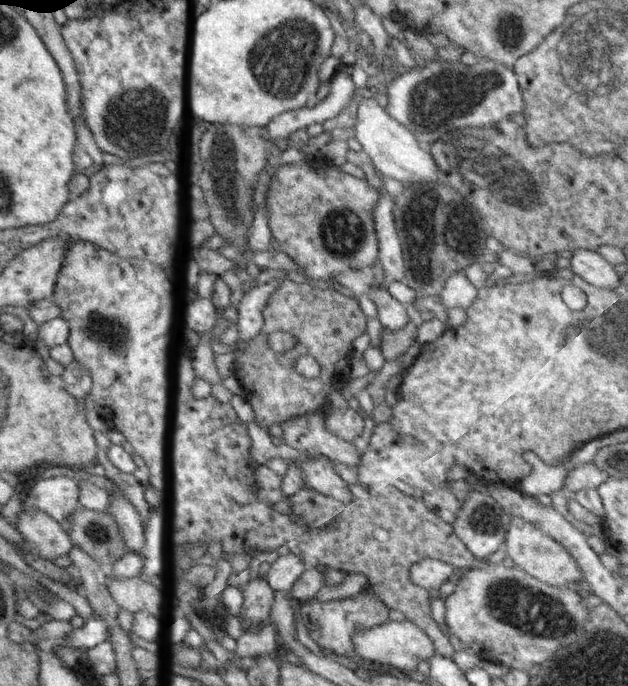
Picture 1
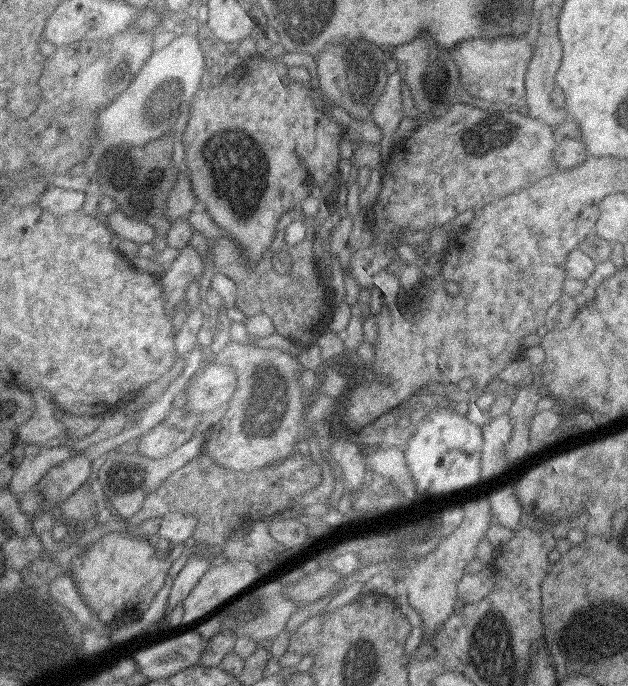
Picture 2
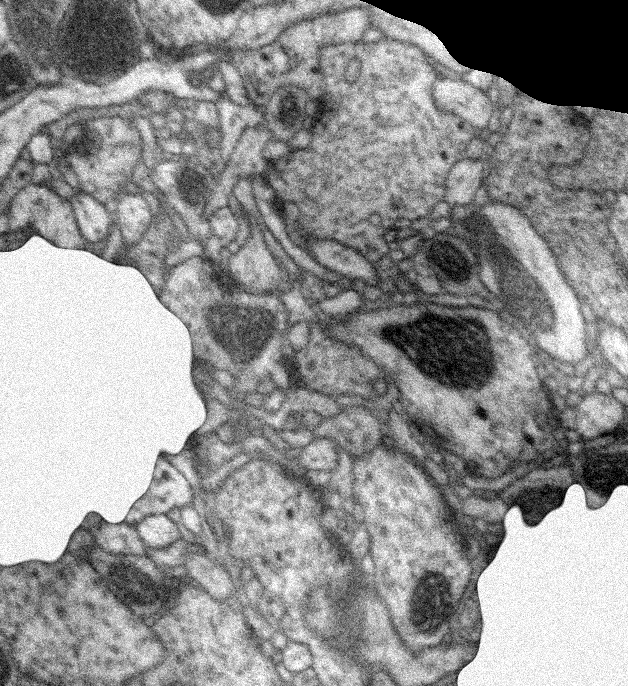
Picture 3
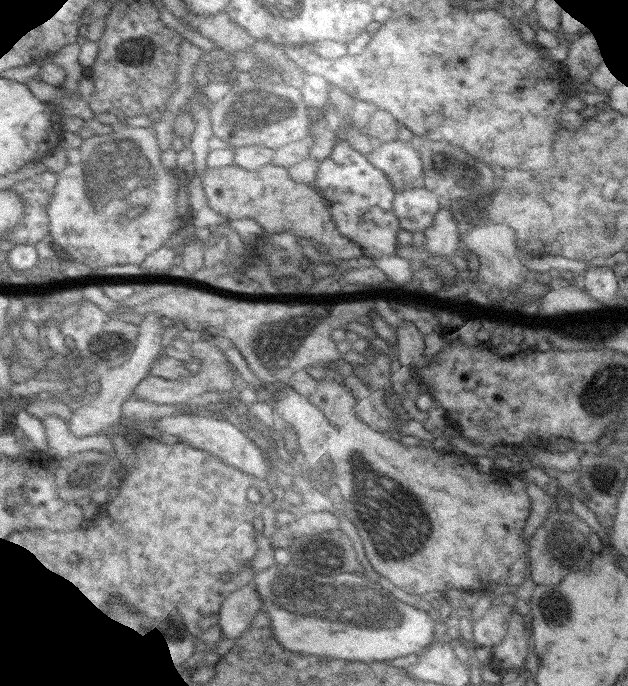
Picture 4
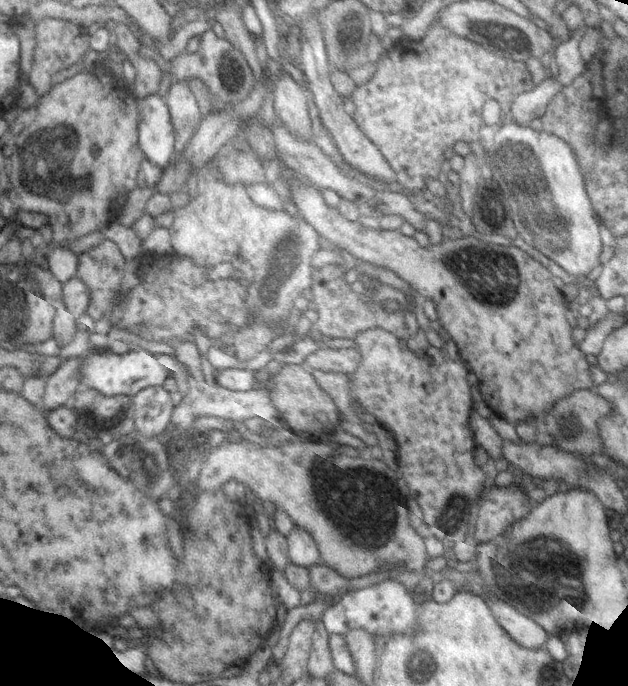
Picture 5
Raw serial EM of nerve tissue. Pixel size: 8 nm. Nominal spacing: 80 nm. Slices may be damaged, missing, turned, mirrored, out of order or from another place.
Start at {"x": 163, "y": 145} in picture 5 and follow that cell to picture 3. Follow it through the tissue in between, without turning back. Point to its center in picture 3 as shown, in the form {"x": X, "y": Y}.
{"x": 95, "y": 221}

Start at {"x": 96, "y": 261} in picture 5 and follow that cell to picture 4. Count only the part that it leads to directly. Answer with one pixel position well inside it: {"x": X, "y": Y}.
{"x": 268, "y": 195}

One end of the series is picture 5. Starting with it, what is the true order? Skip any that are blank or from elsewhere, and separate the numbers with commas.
5, 4, 3, 2, 1

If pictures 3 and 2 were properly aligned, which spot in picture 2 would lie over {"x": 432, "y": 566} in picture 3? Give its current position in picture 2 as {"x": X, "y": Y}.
{"x": 449, "y": 147}

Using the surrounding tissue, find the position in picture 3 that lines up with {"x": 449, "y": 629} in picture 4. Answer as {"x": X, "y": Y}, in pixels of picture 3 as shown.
{"x": 580, "y": 365}

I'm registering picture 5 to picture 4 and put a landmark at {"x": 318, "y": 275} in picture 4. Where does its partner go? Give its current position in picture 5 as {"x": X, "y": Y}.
{"x": 197, "y": 316}

